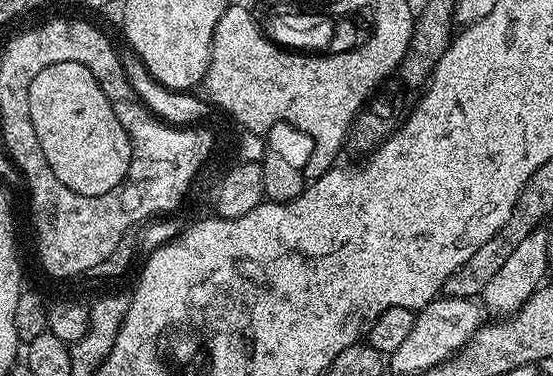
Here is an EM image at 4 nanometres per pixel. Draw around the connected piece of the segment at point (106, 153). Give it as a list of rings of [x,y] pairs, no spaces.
[[[75,62],[48,64],[48,68],[44,68],[44,72],[36,75],[36,80],[32,80],[32,84],[28,88],[28,116],[32,116],[32,128],[36,132],[36,140],[40,140],[40,148],[44,148],[44,160],[48,160],[48,168],[52,168],[52,172],[56,172],[56,180],[60,184],[72,188],[72,192],[80,192],[80,196],[104,196],[104,192],[112,192],[112,188],[116,188],[126,179],[126,173],[132,160],[130,134],[126,130],[126,125],[122,123],[122,119],[116,116],[114,108],[115,103],[111,102],[110,97],[104,92],[104,88],[100,88],[96,76],[92,76],[92,72],[88,72],[88,68],[84,68],[84,64]]]

